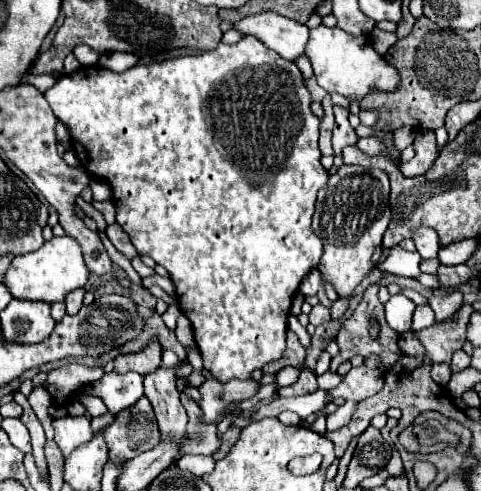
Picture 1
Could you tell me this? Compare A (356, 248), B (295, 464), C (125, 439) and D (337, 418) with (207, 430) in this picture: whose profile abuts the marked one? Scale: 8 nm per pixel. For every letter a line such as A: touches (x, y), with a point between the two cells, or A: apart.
A: apart
B: apart
C: apart
D: apart

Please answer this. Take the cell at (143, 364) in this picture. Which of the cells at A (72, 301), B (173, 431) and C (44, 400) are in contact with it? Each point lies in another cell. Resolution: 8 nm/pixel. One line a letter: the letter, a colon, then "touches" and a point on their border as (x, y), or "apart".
A: apart
B: touches (153, 371)
C: apart

